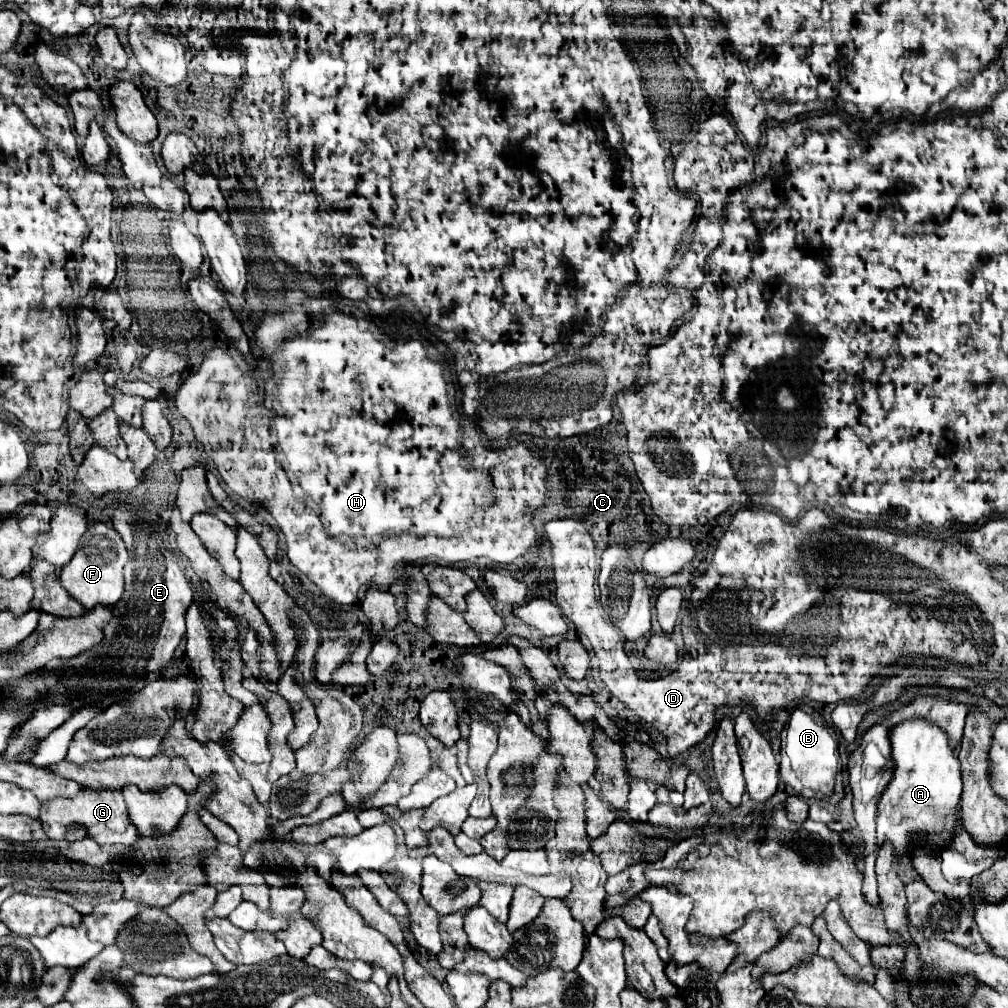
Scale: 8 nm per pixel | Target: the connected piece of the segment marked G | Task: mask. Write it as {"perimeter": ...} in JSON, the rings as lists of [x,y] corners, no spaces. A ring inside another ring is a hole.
{"perimeter":[[[82,788],[74,798],[56,798],[54,802],[44,802],[42,810],[38,814],[38,820],[42,826],[46,826],[46,836],[54,840],[64,840],[66,832],[72,824],[86,826],[88,834],[98,842],[98,844],[124,844],[130,846],[134,844],[140,836],[136,826],[130,822],[126,804],[122,794],[118,790],[90,790]]]}

